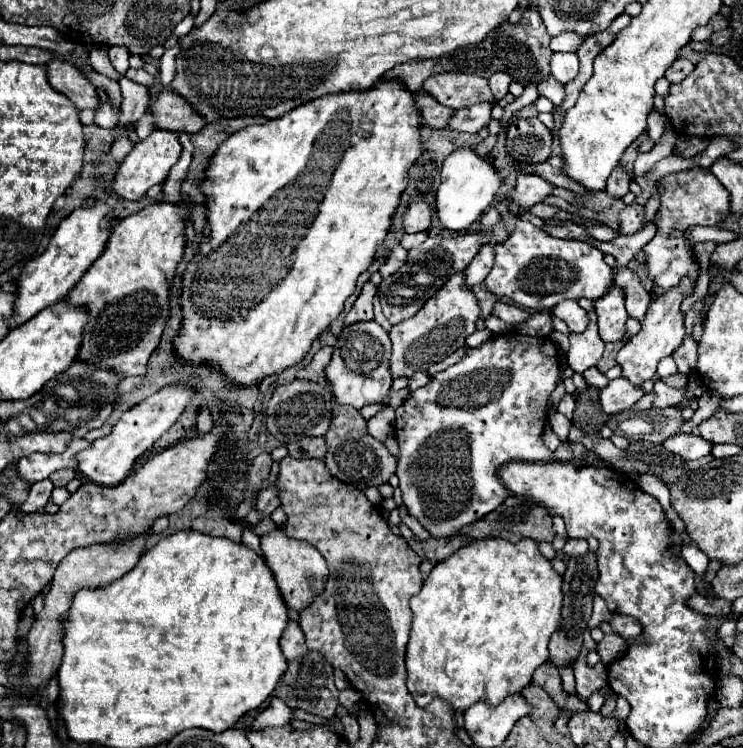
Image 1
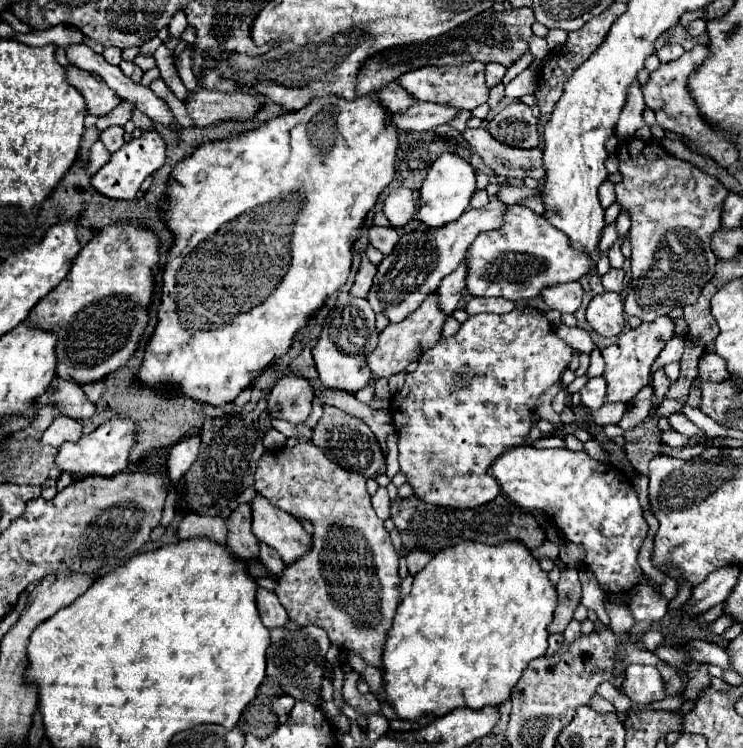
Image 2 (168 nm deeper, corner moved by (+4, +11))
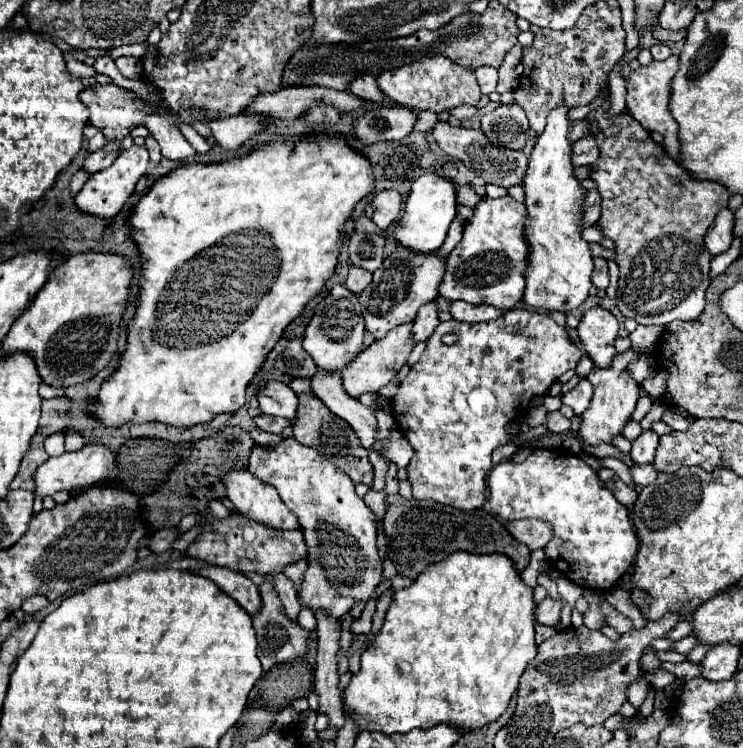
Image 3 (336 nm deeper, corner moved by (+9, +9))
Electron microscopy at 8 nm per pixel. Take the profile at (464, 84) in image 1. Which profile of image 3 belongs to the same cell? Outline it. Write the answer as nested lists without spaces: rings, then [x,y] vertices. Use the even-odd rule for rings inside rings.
[[[444,54],[418,58],[412,64],[400,66],[396,70],[386,70],[376,80],[378,80],[378,88],[382,90],[386,98],[390,98],[392,102],[400,106],[418,110],[418,112],[420,110],[442,112],[442,110],[452,110],[460,104],[476,106],[480,100],[480,86],[476,84],[474,72],[462,66],[458,68],[458,64],[450,62],[450,58],[446,58]]]

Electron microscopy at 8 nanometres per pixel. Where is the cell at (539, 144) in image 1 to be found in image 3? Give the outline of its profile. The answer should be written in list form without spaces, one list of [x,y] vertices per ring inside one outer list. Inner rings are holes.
[[[500,104],[496,110],[482,116],[482,132],[496,146],[522,150],[528,140],[528,118],[516,104]]]

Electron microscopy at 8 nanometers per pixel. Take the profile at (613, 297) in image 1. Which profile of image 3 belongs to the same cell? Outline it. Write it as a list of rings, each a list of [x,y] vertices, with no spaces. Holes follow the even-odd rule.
[[[600,306],[590,308],[578,324],[578,338],[586,350],[586,356],[598,368],[606,368],[612,364],[612,358],[616,354],[614,350],[616,336],[618,320]]]

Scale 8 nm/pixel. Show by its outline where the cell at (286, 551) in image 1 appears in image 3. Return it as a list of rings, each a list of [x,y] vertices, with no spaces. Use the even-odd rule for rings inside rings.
[[[232,470],[222,476],[226,498],[246,518],[266,522],[276,530],[296,530],[298,518],[278,496],[276,488],[252,476],[248,470]]]

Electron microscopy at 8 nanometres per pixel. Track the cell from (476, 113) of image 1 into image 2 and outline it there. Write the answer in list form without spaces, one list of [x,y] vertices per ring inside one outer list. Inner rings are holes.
[[[417,102],[403,116],[391,116],[391,122],[399,130],[427,132],[429,128],[449,124],[457,114],[459,110],[453,106],[443,106],[435,102]]]

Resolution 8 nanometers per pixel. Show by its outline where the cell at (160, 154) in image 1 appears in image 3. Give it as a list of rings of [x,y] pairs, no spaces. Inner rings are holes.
[[[132,146],[130,150],[122,150],[110,168],[98,172],[98,174],[92,174],[88,178],[88,182],[84,184],[84,188],[76,194],[74,202],[76,202],[78,210],[82,210],[84,214],[98,216],[98,218],[114,218],[126,204],[128,196],[134,192],[138,178],[146,174],[146,168],[148,168],[148,150],[146,148]]]

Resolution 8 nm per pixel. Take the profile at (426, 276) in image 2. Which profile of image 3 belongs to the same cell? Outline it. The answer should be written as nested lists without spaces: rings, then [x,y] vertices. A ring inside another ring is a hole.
[[[398,248],[392,252],[384,264],[374,272],[374,280],[366,286],[358,300],[362,306],[362,316],[366,322],[366,332],[374,336],[374,340],[384,338],[392,328],[414,322],[418,308],[432,302],[438,296],[438,286],[442,282],[446,258],[438,258],[434,254],[410,254],[408,250]]]

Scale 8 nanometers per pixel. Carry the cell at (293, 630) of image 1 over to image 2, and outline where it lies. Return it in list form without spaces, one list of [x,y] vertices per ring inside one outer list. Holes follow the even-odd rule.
[[[259,588],[259,592],[257,592],[257,608],[261,614],[263,626],[269,630],[271,628],[283,628],[289,622],[289,614],[281,606],[279,598],[265,588]]]

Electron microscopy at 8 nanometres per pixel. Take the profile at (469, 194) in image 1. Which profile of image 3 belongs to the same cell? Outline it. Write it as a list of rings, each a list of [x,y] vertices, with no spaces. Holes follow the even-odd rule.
[[[422,174],[412,184],[412,190],[410,190],[406,206],[404,206],[404,216],[394,226],[394,240],[400,246],[404,246],[416,254],[436,252],[442,246],[454,216],[456,216],[454,184],[438,174]]]

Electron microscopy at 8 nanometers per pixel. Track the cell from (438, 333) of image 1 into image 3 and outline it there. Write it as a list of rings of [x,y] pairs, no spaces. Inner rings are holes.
[[[410,322],[410,326],[398,326],[398,330],[390,330],[390,334],[386,334],[386,338],[370,344],[342,370],[342,386],[350,398],[358,398],[366,392],[378,392],[382,386],[386,386],[396,376],[396,372],[406,364],[412,348],[414,348],[414,344],[410,342],[410,330],[412,330],[412,322]]]

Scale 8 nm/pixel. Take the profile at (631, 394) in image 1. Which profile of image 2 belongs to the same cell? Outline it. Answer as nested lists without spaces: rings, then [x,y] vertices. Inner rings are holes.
[[[597,376],[597,378],[591,378],[583,388],[581,388],[581,402],[583,406],[591,408],[591,410],[597,410],[605,404],[605,378],[603,376]]]

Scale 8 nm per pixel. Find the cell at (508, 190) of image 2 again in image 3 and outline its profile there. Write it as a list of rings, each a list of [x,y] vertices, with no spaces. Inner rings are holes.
[[[454,186],[454,190],[456,190],[456,202],[458,204],[464,204],[464,206],[474,208],[476,202],[482,200],[470,186]]]

